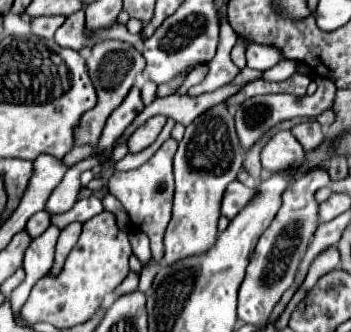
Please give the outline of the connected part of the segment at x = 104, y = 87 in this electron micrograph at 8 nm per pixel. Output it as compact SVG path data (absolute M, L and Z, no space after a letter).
M104 40L104 42L92 46L90 56L86 58L86 68L88 68L88 74L92 78L92 84L96 88L98 104L82 116L80 126L76 128L76 144L78 146L98 142L108 116L112 114L112 110L116 110L122 104L122 100L126 98L126 94L134 86L134 80L142 72L144 66L146 66L146 62L142 58L140 46L132 46L128 42L118 42L118 40Z

